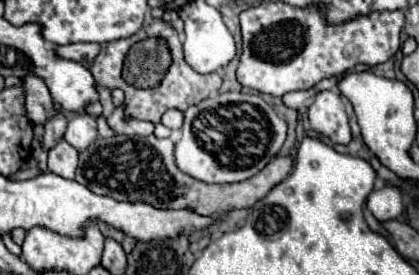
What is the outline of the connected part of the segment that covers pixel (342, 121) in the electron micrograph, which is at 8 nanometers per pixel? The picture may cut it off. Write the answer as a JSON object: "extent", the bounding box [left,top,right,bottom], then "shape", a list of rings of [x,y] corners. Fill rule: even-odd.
{"extent":[308,90,352,144],"shape":[[[324,90],[318,92],[308,108],[308,124],[314,132],[324,134],[336,144],[348,144],[352,140],[346,110],[340,94]]]}

